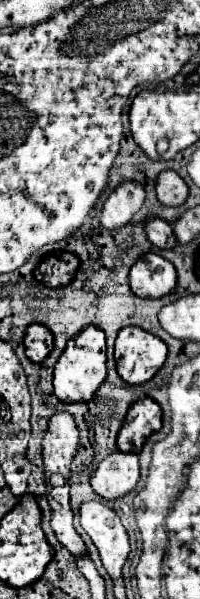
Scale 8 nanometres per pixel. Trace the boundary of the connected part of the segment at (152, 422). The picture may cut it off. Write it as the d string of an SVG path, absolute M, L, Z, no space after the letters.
M142 398L134 402L118 434L118 450L140 454L148 436L158 432L160 426L162 426L162 410L152 398Z

